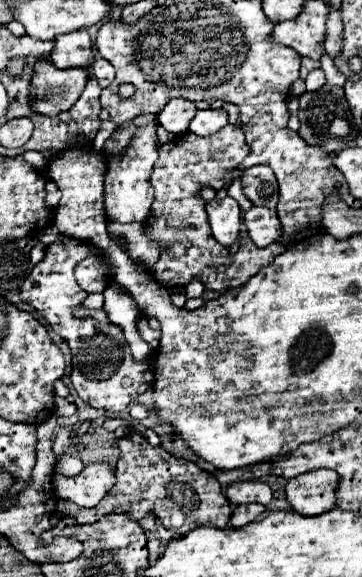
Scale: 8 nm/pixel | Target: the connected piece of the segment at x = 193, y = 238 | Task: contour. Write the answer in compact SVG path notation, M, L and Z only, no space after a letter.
M226 125L210 137L196 137L188 131L158 147L158 161L154 163L154 171L150 175L154 203L144 223L144 231L158 243L160 259L146 271L166 289L182 289L192 279L200 279L206 289L218 293L242 287L252 275L286 251L286 247L280 243L260 249L250 237L244 237L238 251L232 253L230 249L224 249L224 245L220 245L210 233L206 203L200 197L200 189L204 185L210 185L216 191L222 189L226 185L222 181L224 175L236 169L246 155L248 145L244 141L244 131L236 125Z

